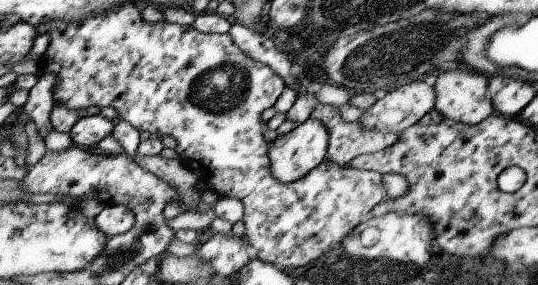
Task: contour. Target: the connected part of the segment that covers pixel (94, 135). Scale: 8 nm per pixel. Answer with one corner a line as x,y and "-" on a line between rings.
83,115
69,131
71,135
71,141
73,141
73,147
79,147
79,149
91,149
95,151
97,149
97,143
111,135
113,133
113,127
109,119
105,117
99,117
97,115

